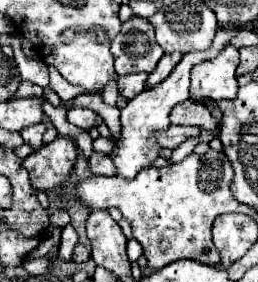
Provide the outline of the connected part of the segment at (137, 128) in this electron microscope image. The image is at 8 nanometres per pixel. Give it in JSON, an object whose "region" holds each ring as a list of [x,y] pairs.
{"region":[[[223,27],[217,31],[213,45],[207,51],[199,51],[199,53],[187,53],[183,55],[183,59],[179,61],[179,65],[173,69],[173,73],[161,81],[157,87],[145,89],[141,91],[141,95],[133,97],[123,109],[121,109],[121,133],[119,137],[111,137],[115,141],[115,149],[109,155],[117,167],[117,175],[123,179],[133,179],[141,169],[151,167],[153,161],[159,157],[159,153],[163,151],[163,147],[159,147],[157,143],[157,133],[167,131],[171,121],[169,121],[169,111],[177,105],[189,99],[189,71],[193,65],[205,61],[205,59],[213,59],[227,43],[229,39],[239,31],[239,27]]]}

